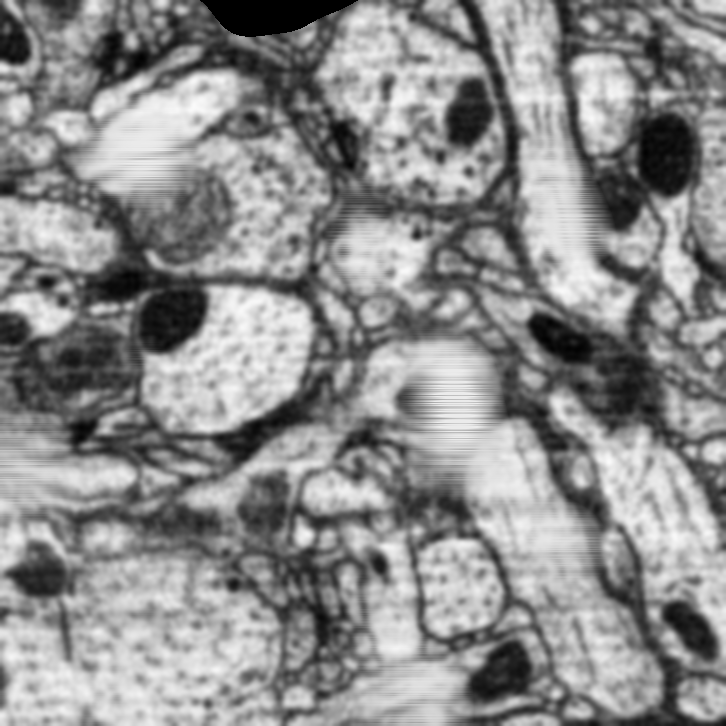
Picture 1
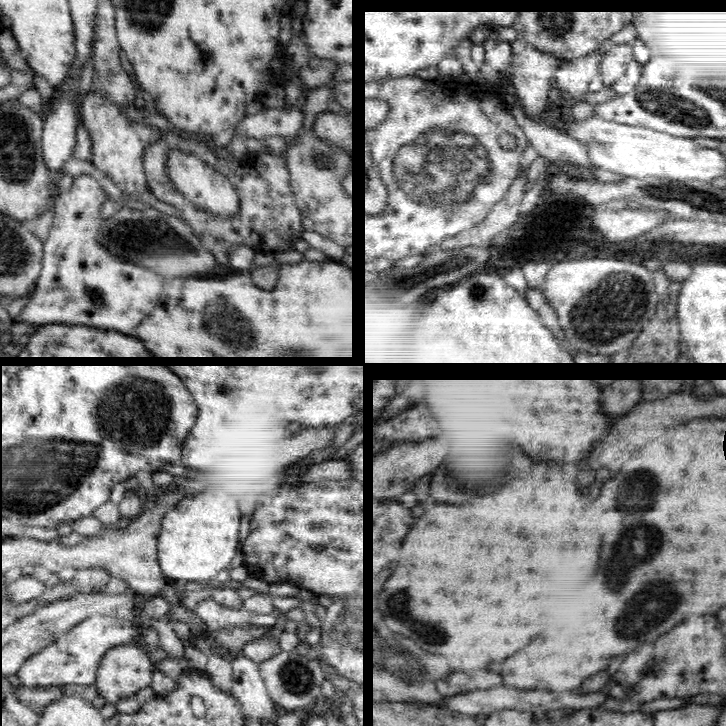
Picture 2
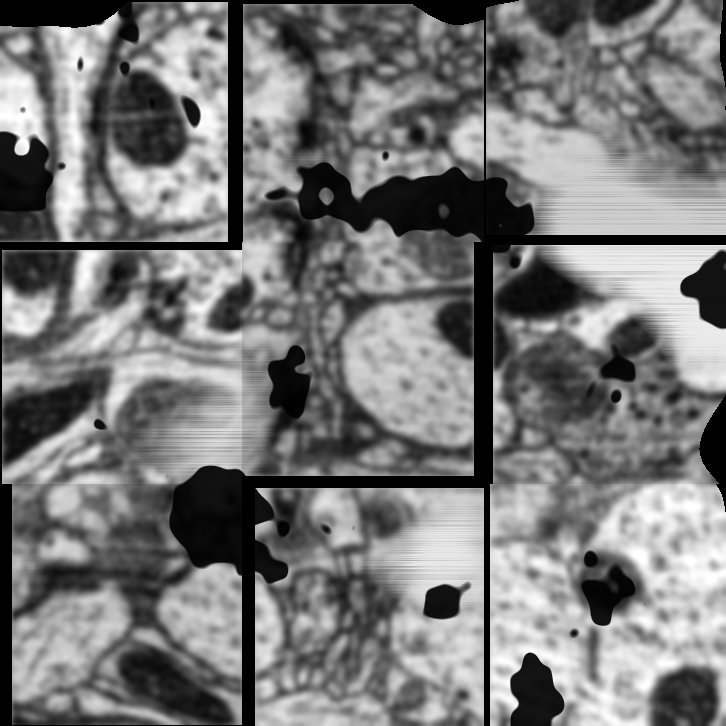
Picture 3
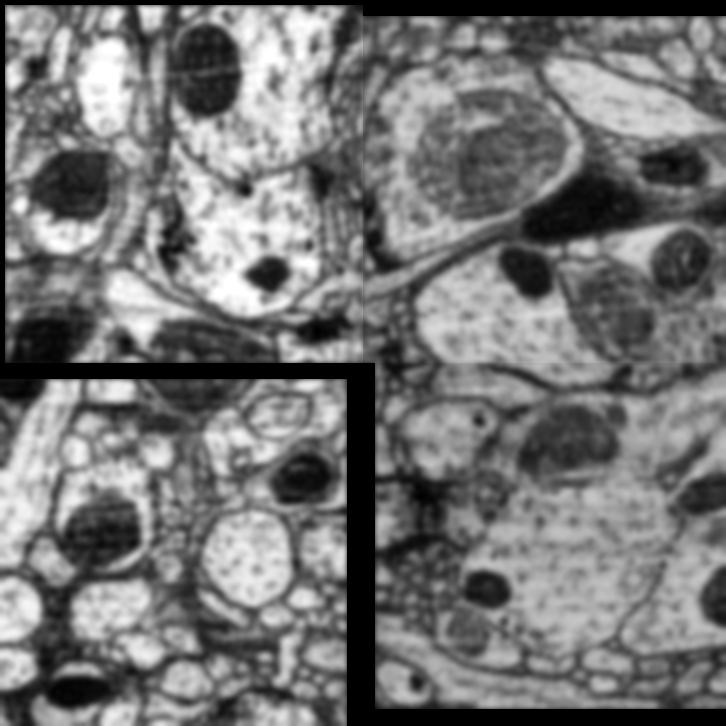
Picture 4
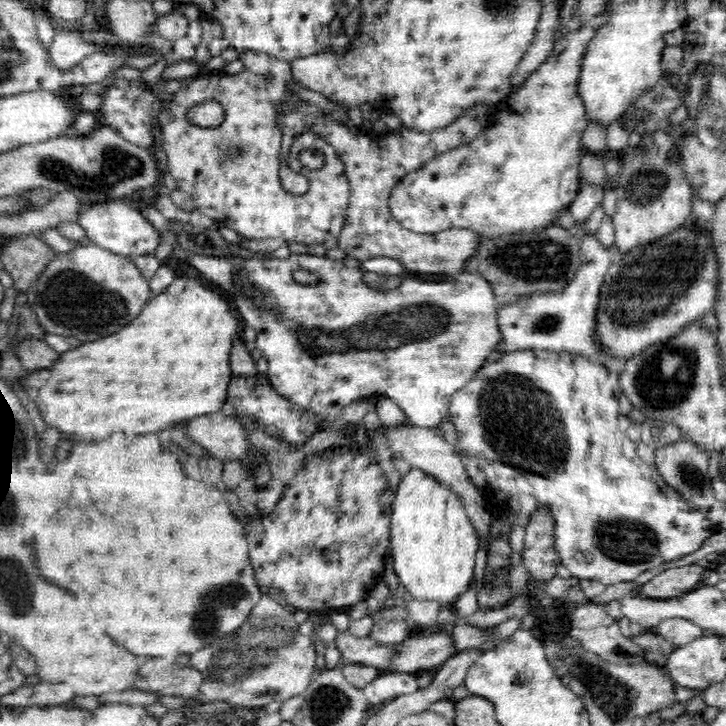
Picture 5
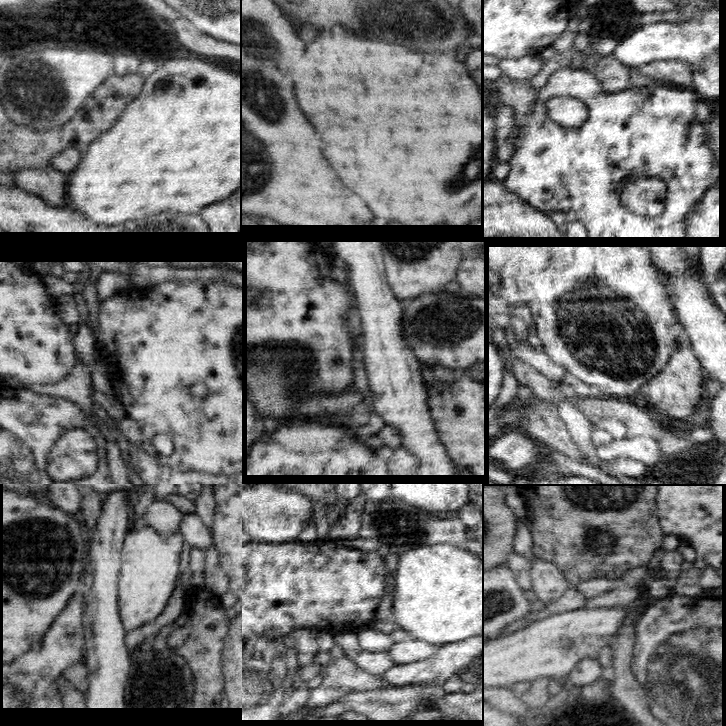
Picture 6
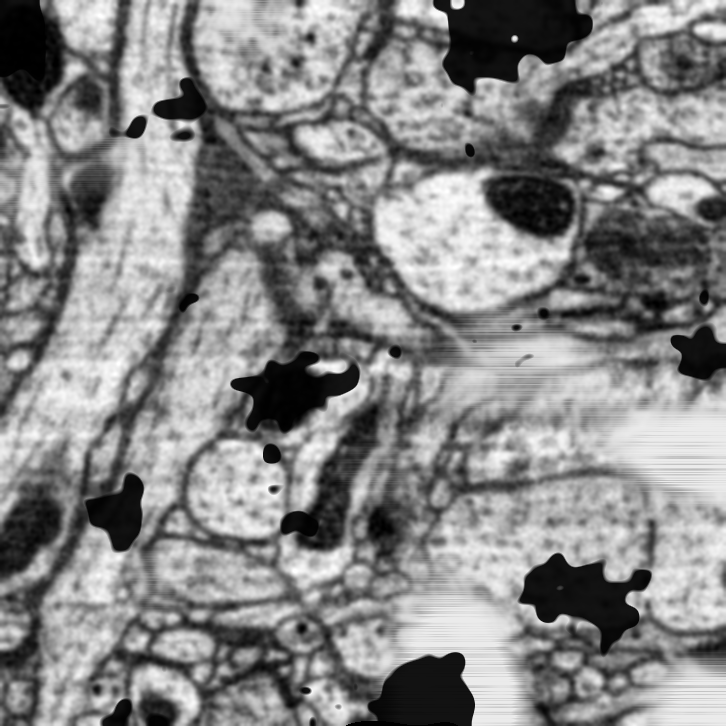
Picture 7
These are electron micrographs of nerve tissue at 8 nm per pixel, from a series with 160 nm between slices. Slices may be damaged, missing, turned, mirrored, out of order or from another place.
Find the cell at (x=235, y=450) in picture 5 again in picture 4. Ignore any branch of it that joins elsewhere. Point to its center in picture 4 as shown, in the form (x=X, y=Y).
(x=441, y=438)

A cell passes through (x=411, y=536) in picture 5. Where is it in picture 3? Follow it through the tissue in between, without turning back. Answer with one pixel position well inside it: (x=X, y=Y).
(x=227, y=617)

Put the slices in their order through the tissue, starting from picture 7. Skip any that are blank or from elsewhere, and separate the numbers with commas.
7, 1, 3, 4, 6, 2, 5

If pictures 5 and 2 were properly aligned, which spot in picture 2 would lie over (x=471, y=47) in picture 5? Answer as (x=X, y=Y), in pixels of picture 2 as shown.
(x=170, y=35)

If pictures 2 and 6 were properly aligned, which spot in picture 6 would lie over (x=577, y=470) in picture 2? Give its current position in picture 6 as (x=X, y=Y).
(x=308, y=7)

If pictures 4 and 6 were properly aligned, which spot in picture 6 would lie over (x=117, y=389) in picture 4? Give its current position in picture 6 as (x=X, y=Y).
(x=339, y=412)

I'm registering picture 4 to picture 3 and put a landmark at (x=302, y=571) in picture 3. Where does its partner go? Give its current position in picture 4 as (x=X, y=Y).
(x=315, y=512)

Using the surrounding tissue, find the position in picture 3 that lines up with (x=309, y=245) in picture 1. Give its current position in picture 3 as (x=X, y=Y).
(x=332, y=248)

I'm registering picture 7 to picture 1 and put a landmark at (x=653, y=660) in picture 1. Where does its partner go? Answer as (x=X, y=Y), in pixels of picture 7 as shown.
(x=57, y=580)

